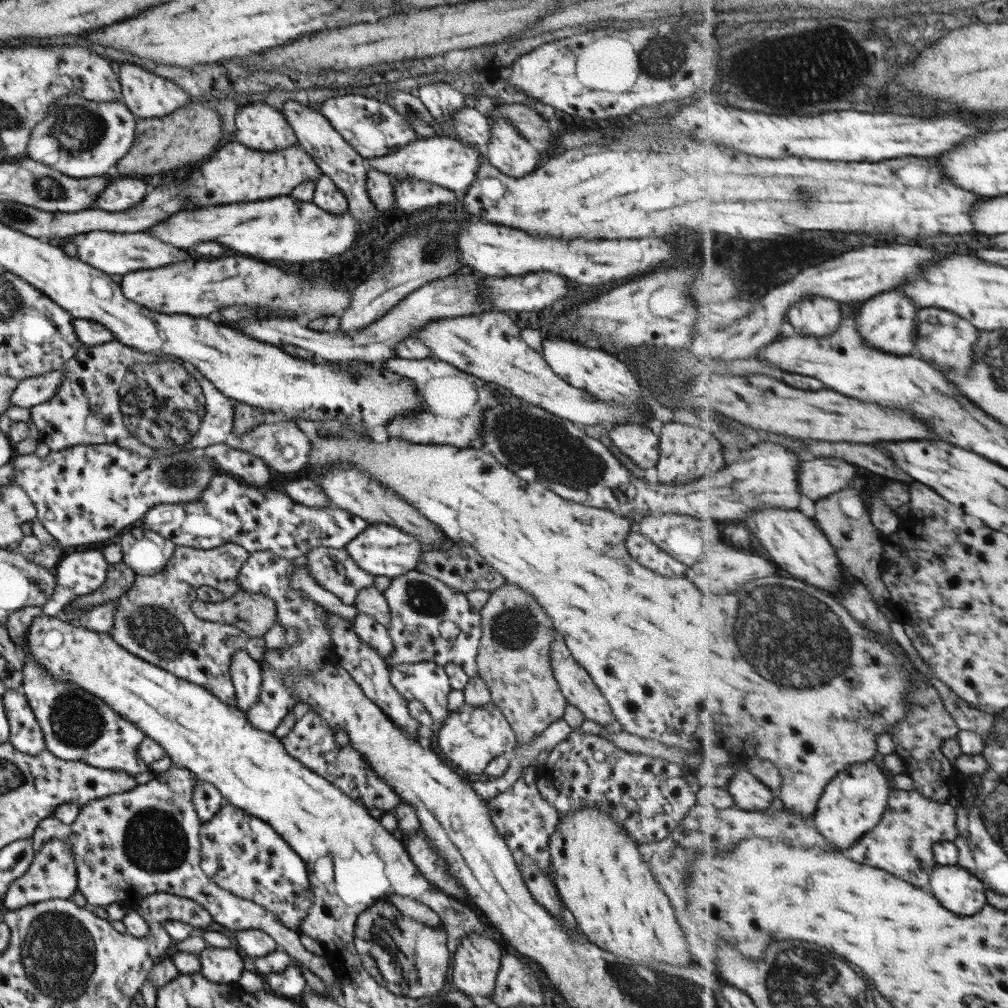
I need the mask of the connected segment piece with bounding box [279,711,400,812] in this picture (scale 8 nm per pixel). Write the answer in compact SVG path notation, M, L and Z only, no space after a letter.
M307 711L279 740L288 756L322 776L329 784L341 790L345 796L351 797L351 800L362 804L367 809L377 808L387 812L399 804L400 798L392 791L392 788L378 779L378 776L366 764L365 759L354 748L351 748L349 743L343 747L337 747L333 743L333 736L334 731L322 721L318 714Z

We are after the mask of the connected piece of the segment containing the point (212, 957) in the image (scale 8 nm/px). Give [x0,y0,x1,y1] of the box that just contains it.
[197,947,243,984]

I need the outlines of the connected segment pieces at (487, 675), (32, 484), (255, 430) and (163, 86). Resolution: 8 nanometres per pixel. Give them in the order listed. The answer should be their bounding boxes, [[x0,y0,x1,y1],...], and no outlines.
[[476,582,565,744],[12,444,219,547],[229,418,310,473],[117,59,190,118]]

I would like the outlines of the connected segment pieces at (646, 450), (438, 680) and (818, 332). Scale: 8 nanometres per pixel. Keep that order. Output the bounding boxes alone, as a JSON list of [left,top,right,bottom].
[[608,423,657,468],[388,661,452,722],[787,296,844,336]]

